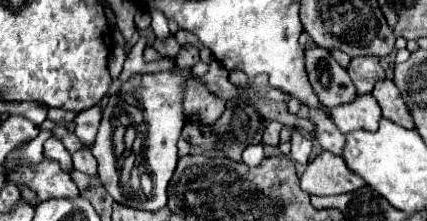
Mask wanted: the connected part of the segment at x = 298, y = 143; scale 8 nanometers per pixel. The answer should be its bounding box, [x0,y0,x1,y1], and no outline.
[291,131,311,165]

